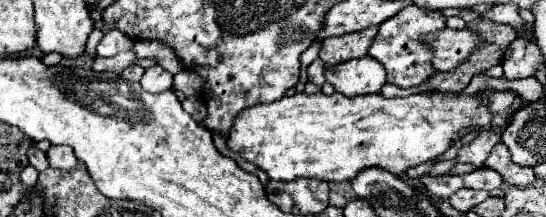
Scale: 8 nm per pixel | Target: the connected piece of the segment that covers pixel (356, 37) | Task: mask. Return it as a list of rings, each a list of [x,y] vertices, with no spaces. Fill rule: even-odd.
[[[369,27],[363,29],[361,33],[349,33],[341,37],[329,37],[321,43],[319,59],[323,61],[325,67],[333,67],[343,63],[345,59],[357,59],[365,57],[369,51],[369,45],[373,43],[373,37],[379,27]]]

